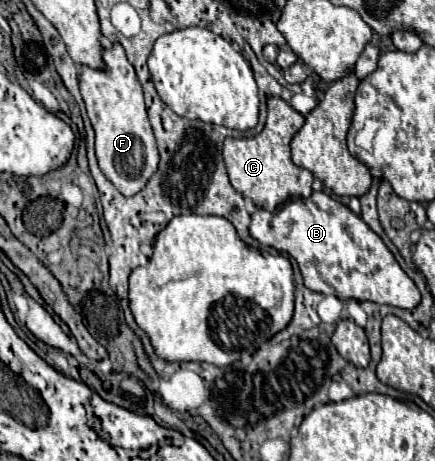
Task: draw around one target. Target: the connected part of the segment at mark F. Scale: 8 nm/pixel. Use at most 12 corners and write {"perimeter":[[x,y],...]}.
{"perimeter":[[123,46],[79,88],[99,168],[123,196],[157,170],[143,88]]}

